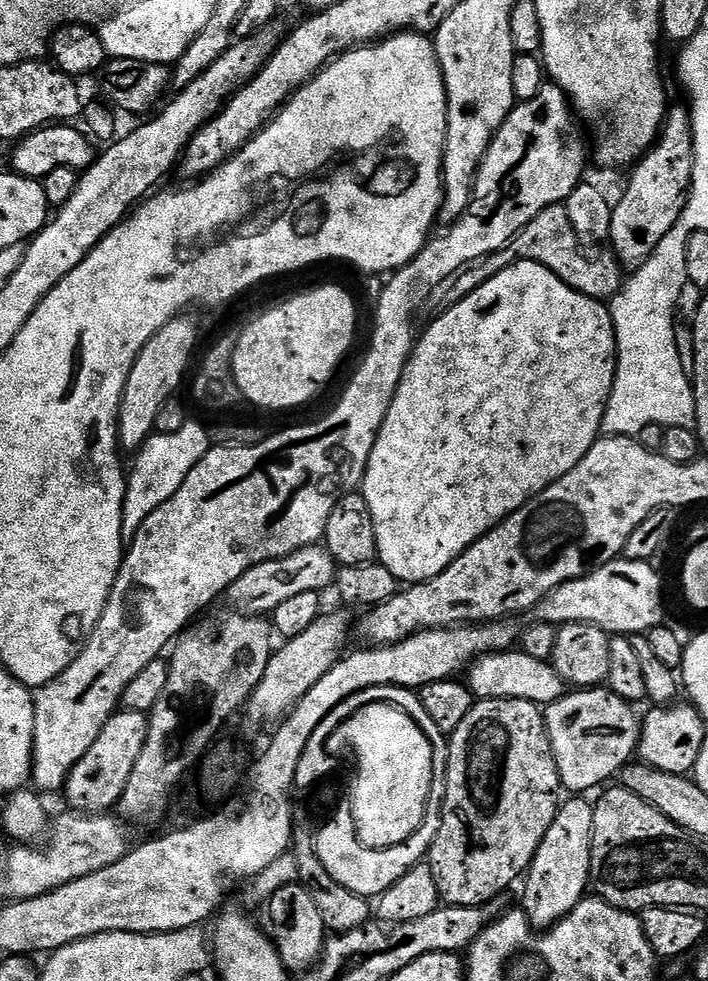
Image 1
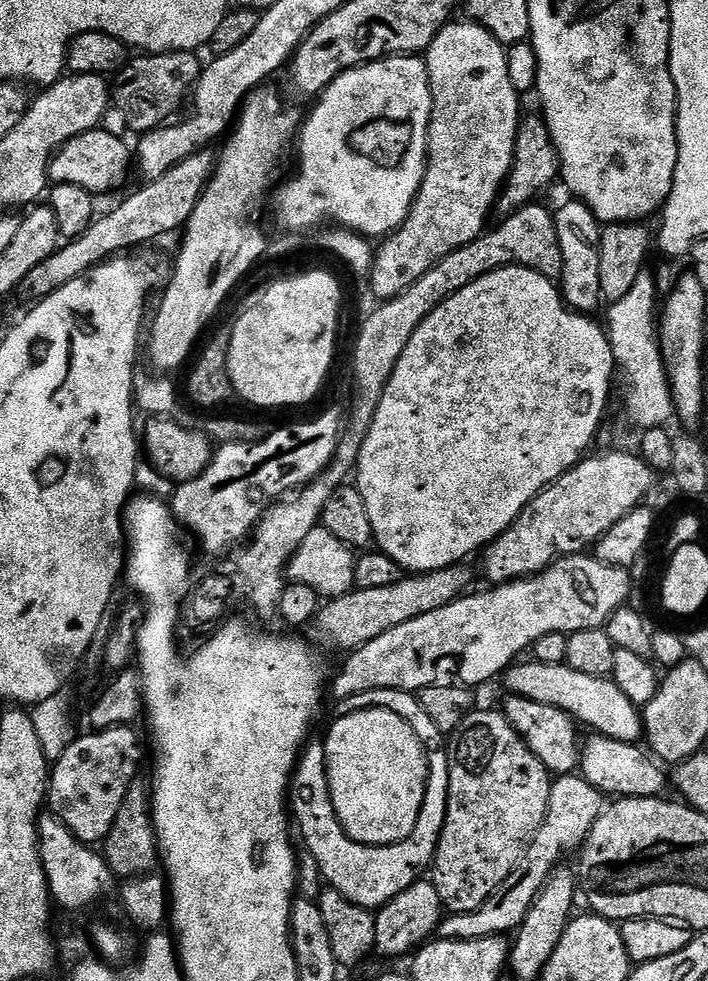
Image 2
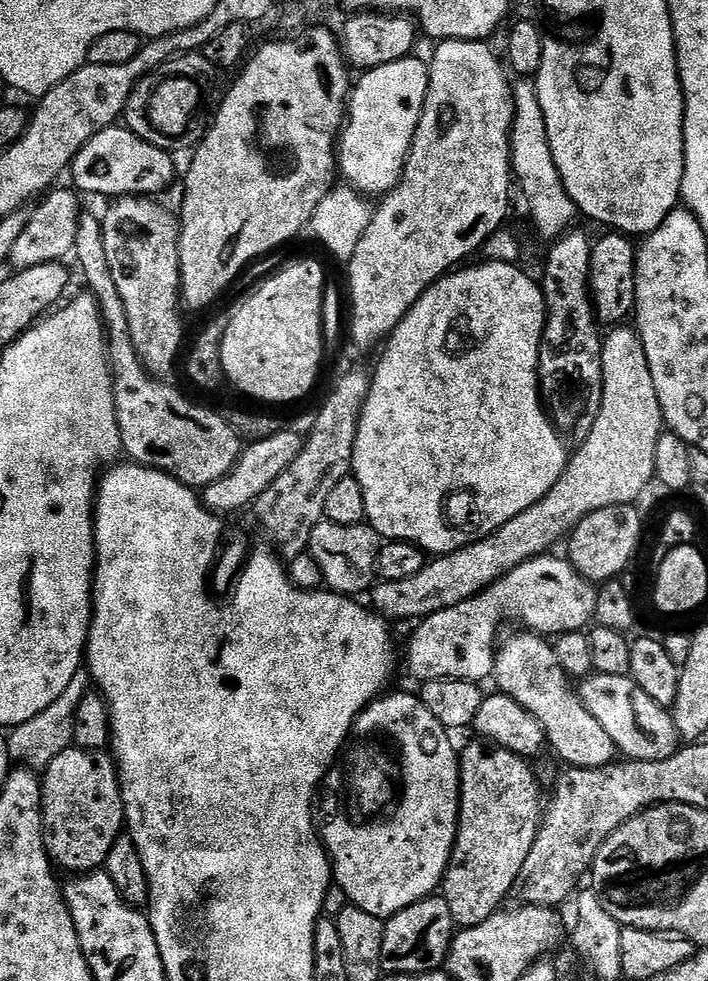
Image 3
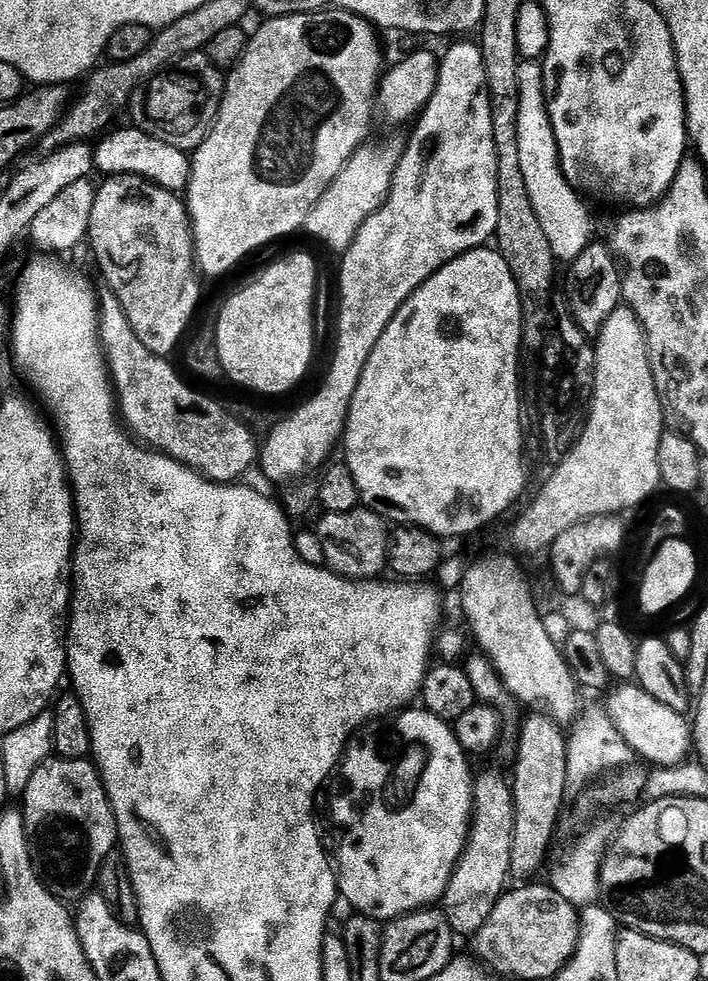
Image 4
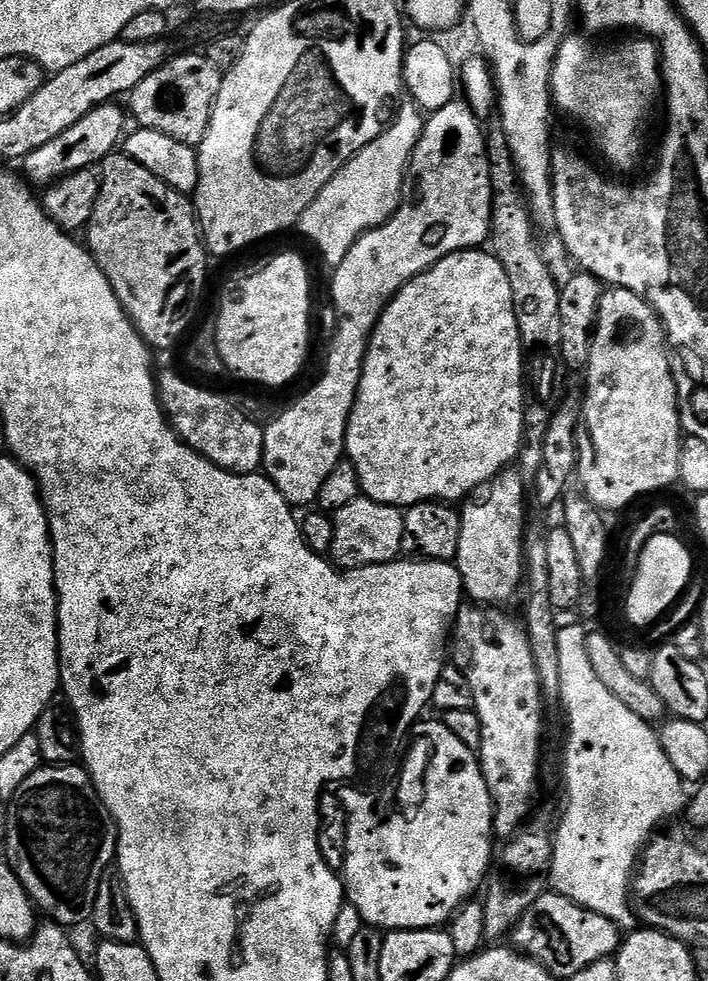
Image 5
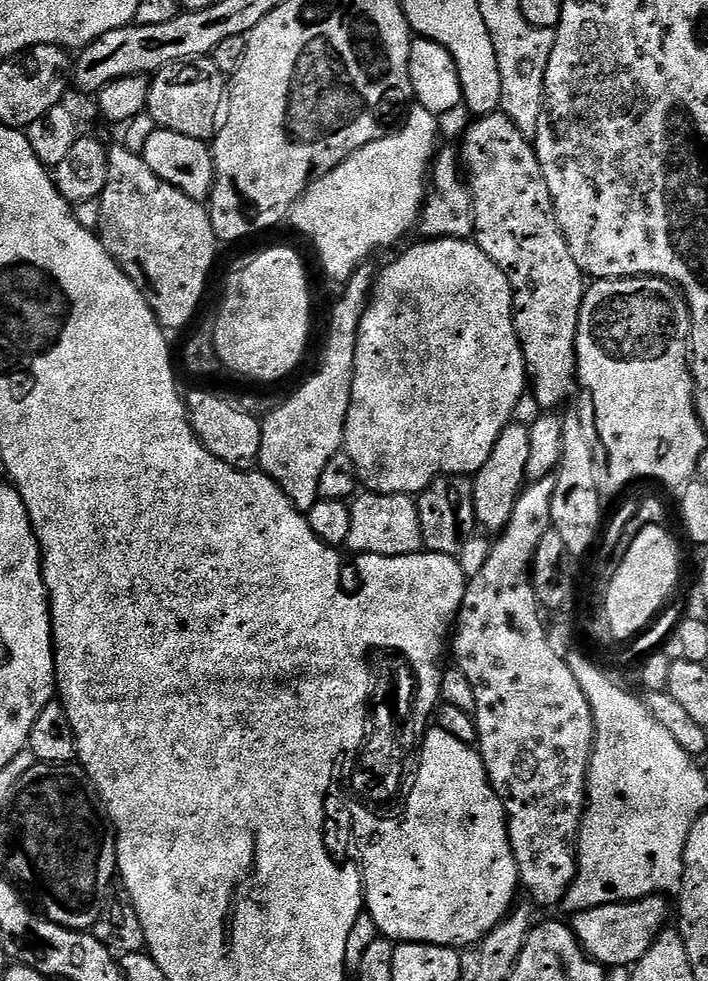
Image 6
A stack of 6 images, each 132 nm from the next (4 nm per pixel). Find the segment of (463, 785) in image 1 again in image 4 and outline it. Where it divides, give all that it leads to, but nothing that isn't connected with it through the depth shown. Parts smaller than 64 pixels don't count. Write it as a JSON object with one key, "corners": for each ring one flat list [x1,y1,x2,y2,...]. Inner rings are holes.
{"corners":[[484,772,474,780,474,813,468,845,442,897,442,911,457,937,475,937,493,913,511,877,511,840,514,838,513,785,496,772]]}

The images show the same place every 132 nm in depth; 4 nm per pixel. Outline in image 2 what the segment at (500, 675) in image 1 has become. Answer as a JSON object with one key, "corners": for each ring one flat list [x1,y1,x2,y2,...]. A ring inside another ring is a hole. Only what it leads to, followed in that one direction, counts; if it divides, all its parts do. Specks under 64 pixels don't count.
{"corners":[[537,662,530,664,513,663,503,673,502,681,507,691,514,696,530,698,534,702,542,702,542,706,554,706,565,712,573,720,584,724,593,733,609,736,627,744,635,744,644,735,644,718,641,709,637,708,622,690,610,678,590,678,590,674,578,674,570,670,565,663,546,665]]}

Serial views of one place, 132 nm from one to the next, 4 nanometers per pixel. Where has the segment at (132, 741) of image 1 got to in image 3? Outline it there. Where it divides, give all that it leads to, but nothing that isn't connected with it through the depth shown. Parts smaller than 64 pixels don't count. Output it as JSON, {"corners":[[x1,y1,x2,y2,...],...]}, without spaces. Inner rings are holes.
{"corners":[[75,746,62,750,42,772,40,815,44,818,44,849,57,869,65,868,68,874,83,874,99,869,106,854,110,854,110,846,114,846,117,836,126,828,116,761,104,750,91,752]]}

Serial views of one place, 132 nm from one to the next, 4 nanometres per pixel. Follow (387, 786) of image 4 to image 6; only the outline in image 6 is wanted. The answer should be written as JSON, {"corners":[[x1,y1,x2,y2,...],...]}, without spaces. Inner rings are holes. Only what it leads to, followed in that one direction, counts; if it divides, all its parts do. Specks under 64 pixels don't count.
{"corners":[[434,727,434,734,428,739,428,748,424,748,424,760,420,771,420,789,412,795,412,808,406,809,402,822,388,824,379,818,368,816,368,812,355,812,350,817,352,832,360,839,359,867,364,873,364,902,367,915,374,918,377,933,381,937,393,942,422,942,423,944,437,944,463,950,479,945,484,935,493,932,504,921,504,917,512,911,517,903,516,891,521,891,520,871,512,853,512,840,508,837,508,818,504,815,504,801,499,800,492,783,488,780,488,771,479,751,471,744,463,744,454,734,446,734,438,727]]}

